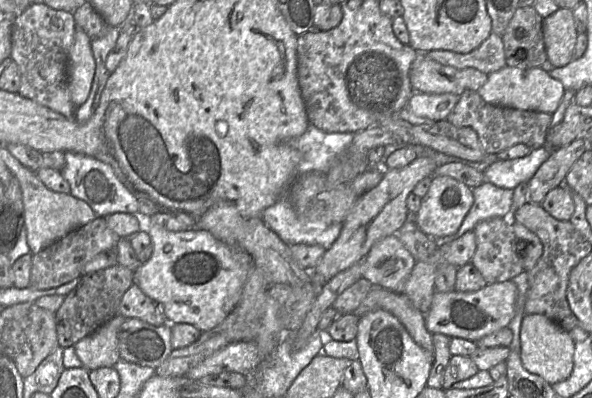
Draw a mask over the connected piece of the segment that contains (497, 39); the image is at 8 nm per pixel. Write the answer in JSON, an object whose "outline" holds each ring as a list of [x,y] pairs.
{"outline":[[[493,32],[479,47],[469,53],[431,50],[424,54],[428,58],[443,65],[452,66],[458,69],[474,68],[487,75],[506,66],[501,36]]]}

